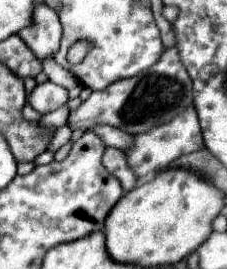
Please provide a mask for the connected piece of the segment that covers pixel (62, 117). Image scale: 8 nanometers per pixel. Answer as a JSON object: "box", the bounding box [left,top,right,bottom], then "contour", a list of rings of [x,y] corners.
{"box":[41,105,69,127],"contour":[[[63,105],[63,107],[51,111],[49,115],[41,117],[41,123],[47,127],[61,127],[67,123],[67,117],[69,117],[69,105]]]}

